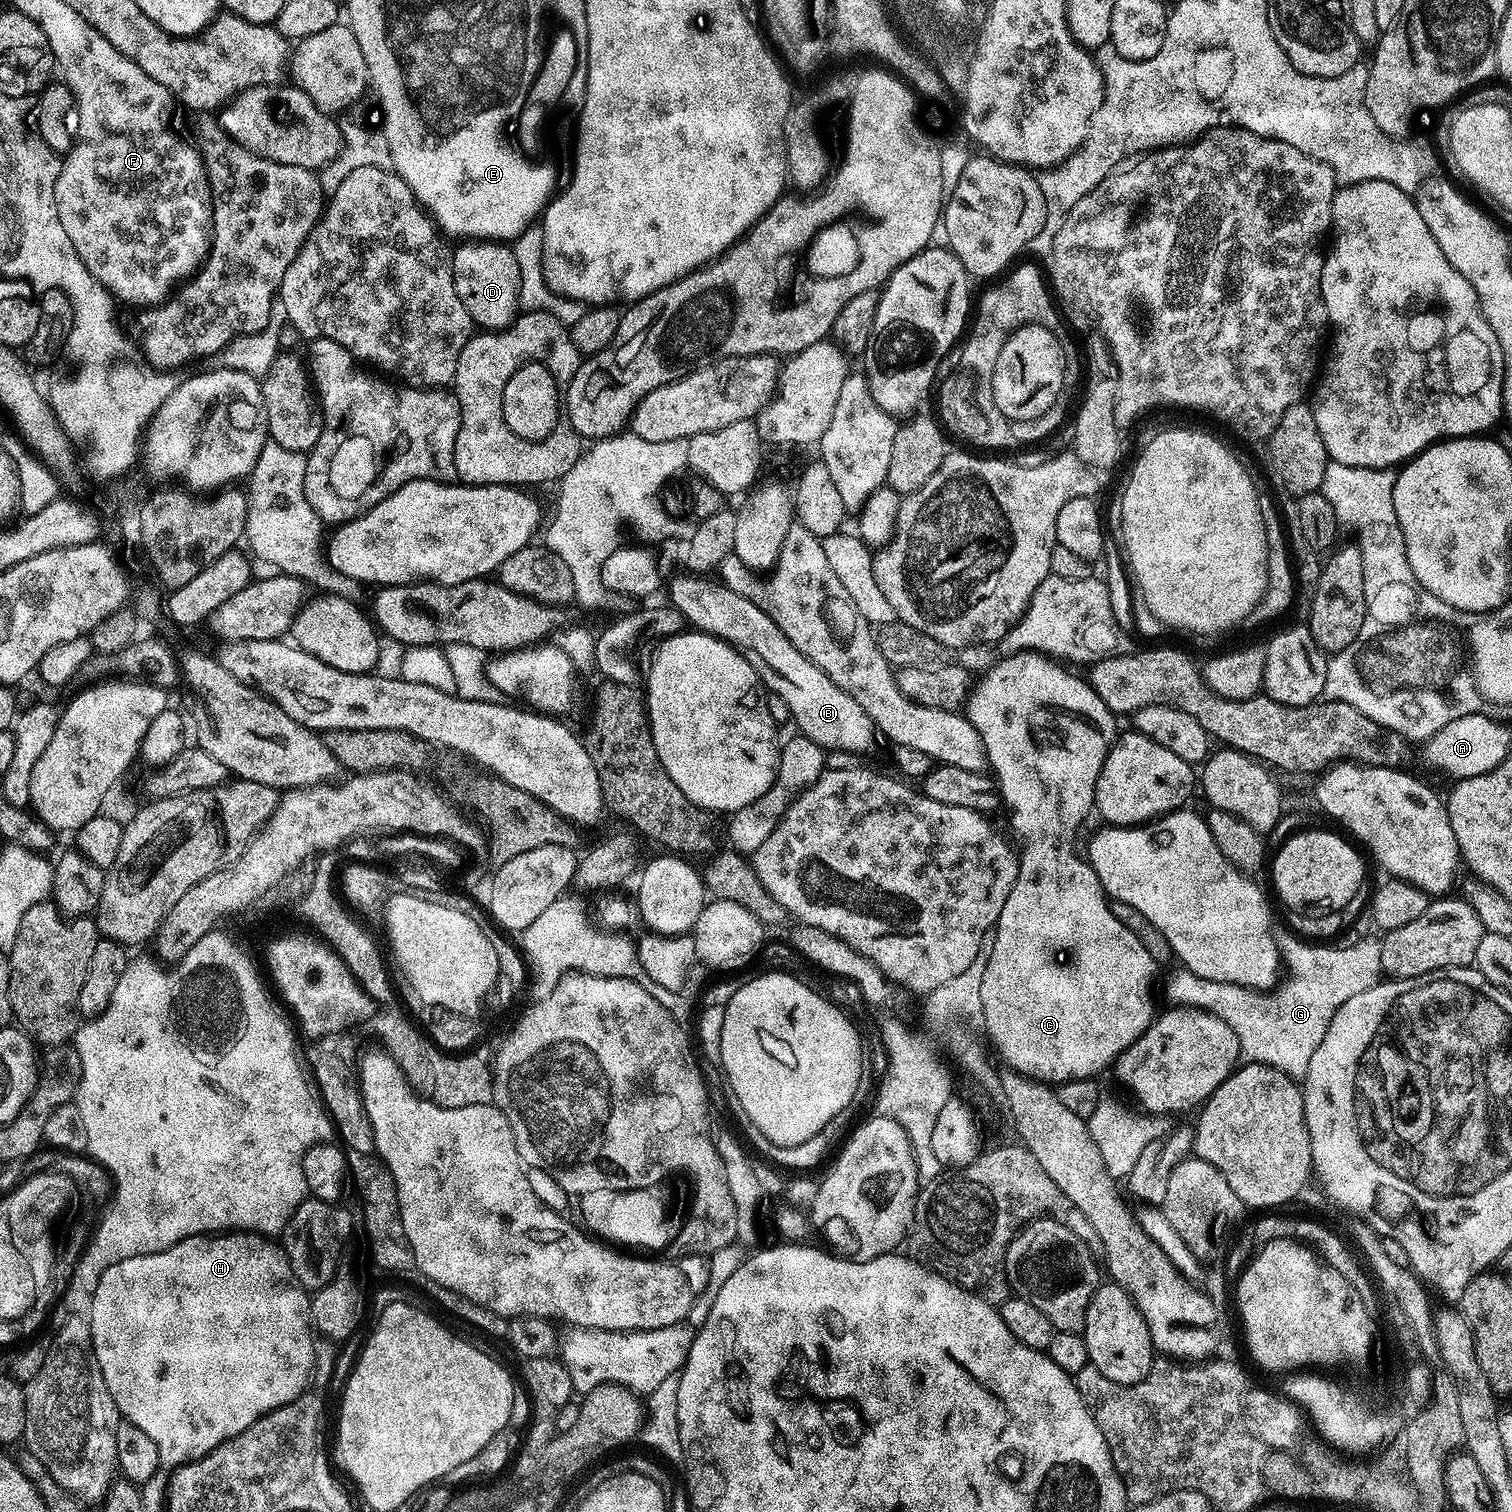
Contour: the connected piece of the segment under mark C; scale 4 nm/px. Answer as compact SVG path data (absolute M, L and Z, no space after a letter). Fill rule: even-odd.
M1016 652L1013 656L1004 656L1000 658L1000 661L981 678L980 681L975 681L974 687L971 689L970 695L966 700L966 715L968 717L968 722L971 731L978 733L982 738L984 743L984 754L986 757L987 767L990 769L991 775L998 781L998 791L1002 797L1003 807L1009 808L1012 811L1012 826L1013 828L1022 836L1024 836L1024 849L1019 849L1018 859L1020 862L1020 869L1018 870L1018 878L1014 878L1014 886L1010 890L1010 898L1006 898L1006 906L1002 906L1002 914L998 918L996 923L996 937L994 938L994 950L990 953L990 960L986 965L986 972L982 977L982 988L981 988L981 1002L982 1002L982 1014L985 1015L985 1033L987 1039L990 1041L991 1047L996 1047L1000 1051L1000 1056L1002 1059L1008 1063L1007 1067L1011 1071L1018 1072L1022 1076L1029 1076L1032 1080L1039 1080L1041 1084L1046 1084L1049 1086L1059 1086L1065 1084L1067 1080L1090 1080L1099 1077L1099 1072L1103 1068L1111 1069L1117 1058L1133 1044L1136 1039L1138 1039L1142 1033L1145 1032L1147 1028L1152 1025L1154 1017L1157 1015L1158 1007L1152 1001L1152 983L1156 980L1156 971L1158 971L1158 965L1154 958L1150 958L1150 953L1146 950L1146 946L1142 946L1142 942L1138 942L1138 938L1134 938L1134 934L1130 934L1130 930L1126 930L1126 926L1122 926L1122 922L1118 922L1118 918L1114 918L1112 913L1112 906L1109 897L1104 895L1104 886L1101 884L1100 879L1096 871L1092 869L1091 864L1088 863L1087 859L1083 855L1076 856L1076 852L1072 849L1072 844L1068 841L1068 836L1072 836L1076 832L1076 827L1087 818L1088 815L1093 815L1094 805L1096 802L1096 783L1098 782L1098 774L1102 770L1102 766L1106 762L1108 757L1108 750L1112 747L1117 735L1118 729L1116 729L1116 724L1114 721L1114 714L1106 706L1106 702L1102 702L1102 698L1098 698L1098 694L1092 688L1091 683L1087 679L1084 680L1080 676L1075 676L1072 672L1067 672L1065 665L1063 663L1057 662L1055 659L1049 658L1047 655L1041 654L1039 652Z

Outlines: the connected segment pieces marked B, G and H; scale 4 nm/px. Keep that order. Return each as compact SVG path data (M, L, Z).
M683 574L672 580L668 588L671 607L680 611L685 621L695 631L706 632L720 637L727 644L732 645L737 652L741 652L754 666L754 670L761 676L767 674L774 680L784 684L792 690L789 695L789 714L791 723L796 723L799 735L813 740L820 748L840 752L868 752L872 743L878 740L875 724L854 702L842 686L838 686L827 676L817 664L810 662L777 624L765 619L765 614L758 605L749 598L744 598L730 590L723 583L712 581L704 574Z
M1295 934L1287 935L1279 937L1278 951L1283 967L1296 972L1296 976L1290 977L1277 992L1214 982L1187 970L1174 973L1165 982L1164 992L1173 1005L1204 1008L1222 1018L1238 1034L1240 1055L1247 1063L1277 1068L1300 1082L1342 1002L1350 1002L1354 994L1381 983L1382 950L1376 938L1328 948L1332 946L1324 942L1305 942Z
M239 1230L191 1236L170 1246L170 1250L126 1258L102 1274L102 1282L98 1282L98 1290L94 1290L90 1301L91 1308L92 1316L87 1317L87 1322L92 1330L92 1353L102 1370L102 1378L106 1378L106 1390L110 1390L110 1398L114 1398L121 1417L138 1426L138 1430L146 1430L147 1436L158 1448L161 1465L168 1467L168 1470L175 1470L189 1460L198 1460L212 1452L223 1440L234 1438L270 1410L286 1406L286 1402L294 1402L294 1398L298 1398L309 1387L314 1358L312 1301L298 1282L290 1262L284 1257L283 1247L267 1236Z

